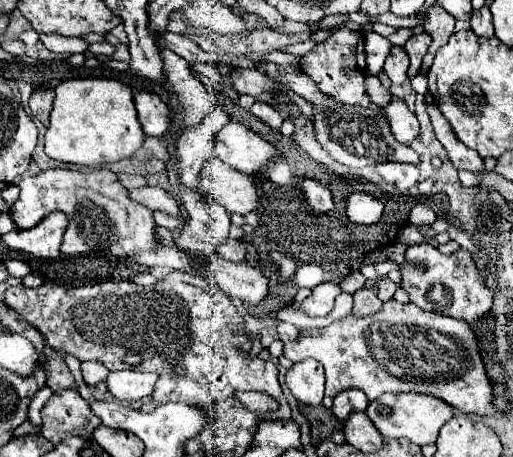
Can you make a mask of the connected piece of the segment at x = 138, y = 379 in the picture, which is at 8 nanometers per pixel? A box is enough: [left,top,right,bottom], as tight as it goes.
[107,369,157,401]

